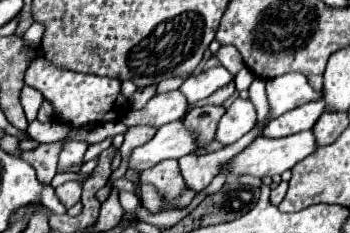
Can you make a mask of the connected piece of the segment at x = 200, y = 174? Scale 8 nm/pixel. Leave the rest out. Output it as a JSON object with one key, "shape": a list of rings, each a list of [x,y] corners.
{"shape":[[[259,124],[253,126],[253,132],[245,134],[237,142],[223,147],[215,152],[207,152],[203,156],[197,156],[197,154],[189,154],[189,156],[183,156],[179,158],[179,166],[181,166],[181,172],[183,172],[183,178],[187,182],[189,188],[193,190],[203,190],[219,172],[219,166],[229,161],[237,152],[241,152],[243,148],[247,147],[253,138],[257,138],[257,132],[259,132]]]}

